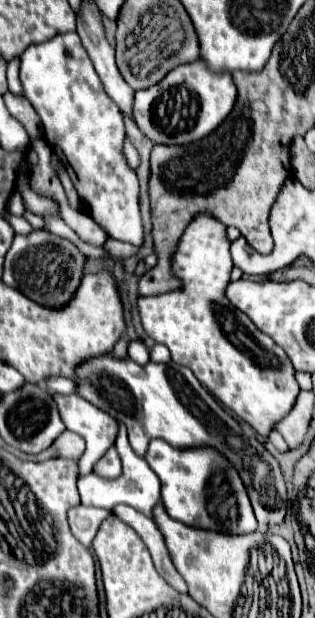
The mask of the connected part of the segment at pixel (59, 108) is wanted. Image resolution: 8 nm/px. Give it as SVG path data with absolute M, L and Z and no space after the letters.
M57 34L43 44L29 46L21 54L21 84L27 100L41 116L47 144L59 148L79 198L89 204L89 216L97 220L111 238L141 246L143 224L138 202L139 180L127 162L119 166L125 140L123 116L115 102L105 94L93 62L81 46L79 34Z

